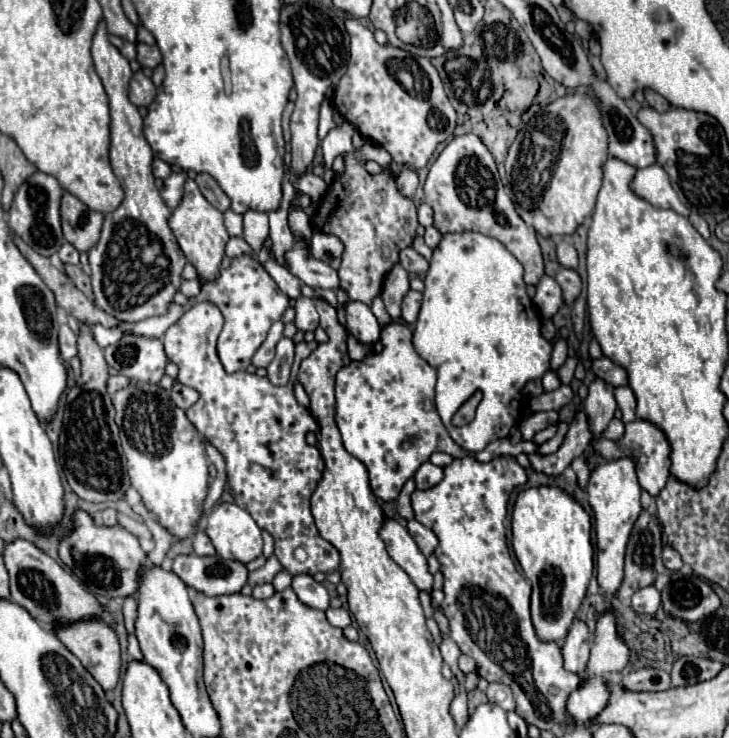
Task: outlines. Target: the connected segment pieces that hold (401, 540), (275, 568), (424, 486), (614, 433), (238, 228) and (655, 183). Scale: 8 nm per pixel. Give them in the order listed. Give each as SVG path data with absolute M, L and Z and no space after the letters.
M386 520L380 530L382 540L386 542L390 558L408 574L414 586L426 594L432 594L432 574L428 570L426 556L418 550L416 542L410 538L408 530L394 520Z
M270 556L262 568L250 572L250 576L248 576L248 584L250 584L250 586L256 586L256 584L272 582L272 578L274 578L278 572L282 572L282 564L278 562L276 556Z
M424 462L424 464L418 468L418 472L414 474L414 480L416 480L416 488L418 488L418 490L428 490L430 486L436 486L442 478L444 478L442 468L434 466L432 462Z
M614 418L608 424L608 428L604 430L604 438L608 438L608 440L620 440L622 434L624 434L624 422L618 420L618 418Z
M226 210L224 222L230 236L242 236L242 214L236 214L234 210Z
M652 164L648 168L640 168L632 180L632 190L644 200L652 202L658 208L672 208L674 212L688 216L690 210L680 202L678 194L670 186L670 178L662 166Z

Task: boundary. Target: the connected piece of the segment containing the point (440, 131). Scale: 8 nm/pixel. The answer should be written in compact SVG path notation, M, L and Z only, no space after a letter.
M346 20L346 30L350 34L350 62L348 72L336 86L334 108L360 130L364 140L376 146L384 146L384 150L390 152L396 164L424 168L434 150L438 148L438 144L448 140L456 126L456 110L446 98L438 70L432 66L428 58L414 56L394 46L380 46L374 38L374 32L362 26L358 20Z

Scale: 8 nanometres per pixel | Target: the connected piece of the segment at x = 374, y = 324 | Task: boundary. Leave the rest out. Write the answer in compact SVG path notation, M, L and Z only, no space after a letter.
M362 302L346 304L346 326L352 336L362 344L374 344L380 340L380 324L370 312L370 306Z

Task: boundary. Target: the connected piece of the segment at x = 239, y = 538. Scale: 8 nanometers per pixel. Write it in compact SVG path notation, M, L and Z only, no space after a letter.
M222 502L206 522L206 534L222 558L248 564L262 554L260 528L244 508Z

